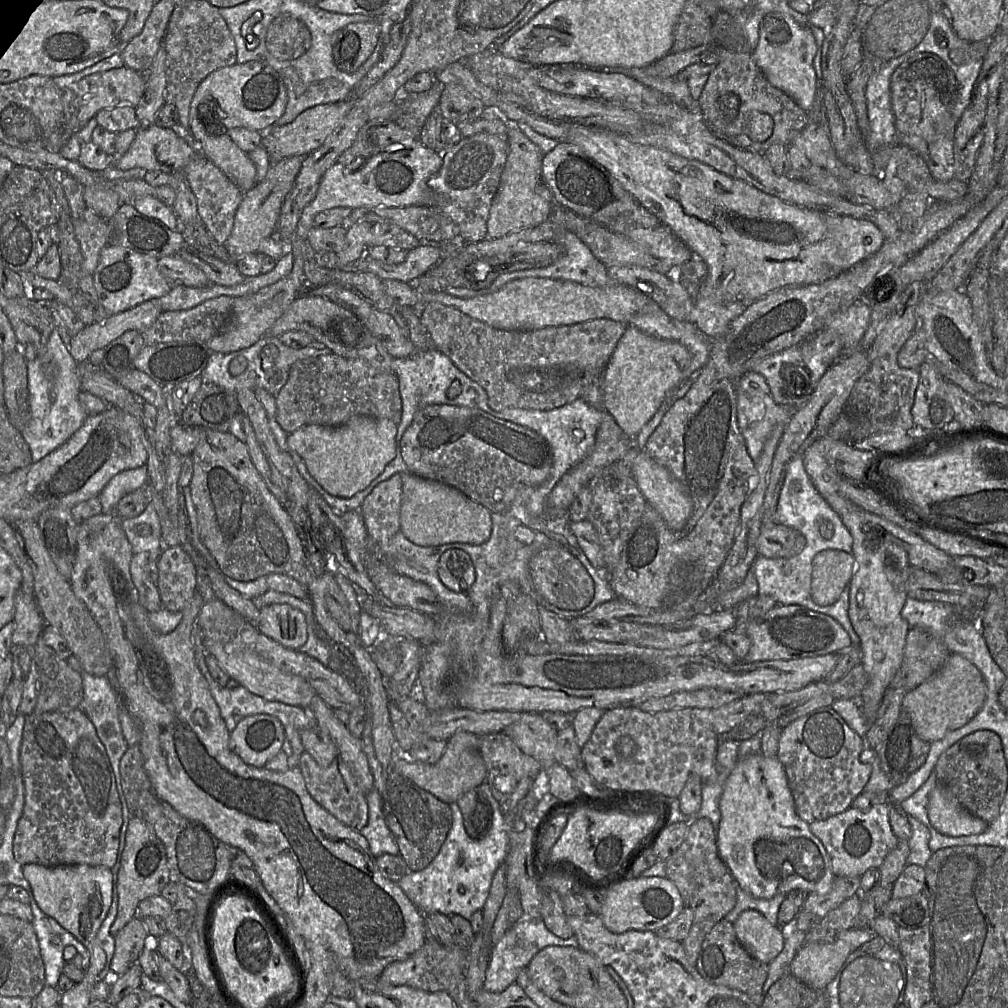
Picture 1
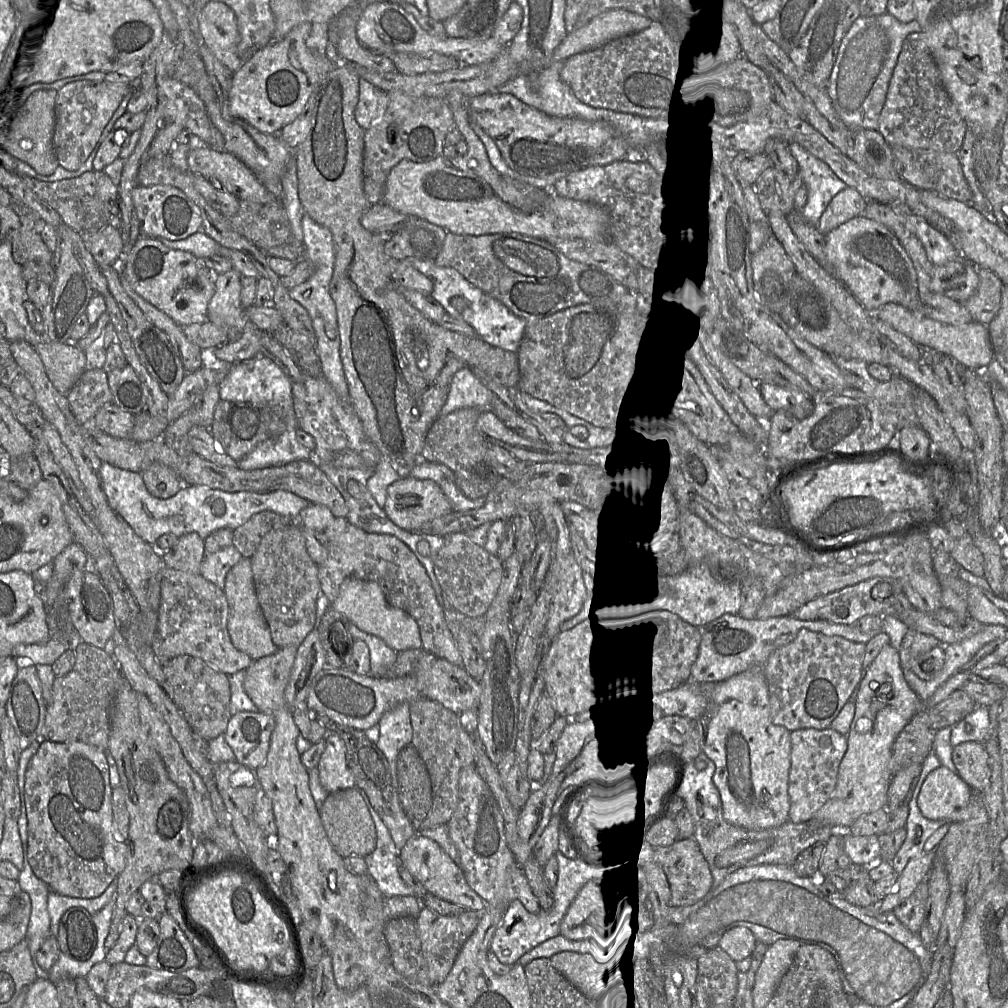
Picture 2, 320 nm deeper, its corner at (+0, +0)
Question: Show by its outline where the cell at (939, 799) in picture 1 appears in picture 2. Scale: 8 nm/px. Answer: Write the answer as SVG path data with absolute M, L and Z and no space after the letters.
M941 765L924 780L917 805L927 819L943 819L952 823L953 814L970 803L973 793L973 789L958 773Z

